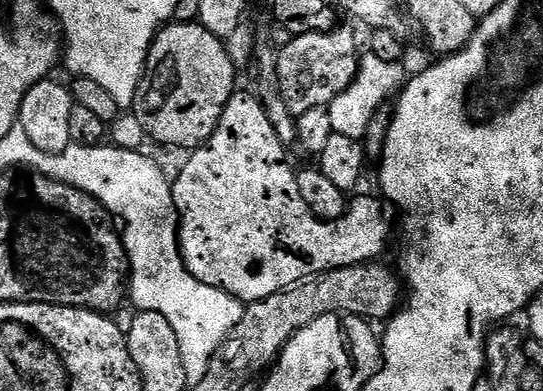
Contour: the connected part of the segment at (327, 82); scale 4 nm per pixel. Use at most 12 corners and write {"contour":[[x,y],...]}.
{"contour":[[344,25],[279,48],[282,101],[294,116],[327,107],[360,71]]}

